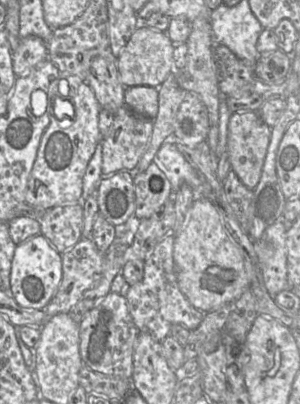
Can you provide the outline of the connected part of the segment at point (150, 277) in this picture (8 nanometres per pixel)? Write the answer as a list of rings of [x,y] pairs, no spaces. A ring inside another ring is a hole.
[[[175,234],[165,236],[154,247],[144,261],[142,281],[131,285],[126,294],[128,310],[140,332],[150,334],[162,342],[174,324],[181,324],[189,330],[199,327],[206,313],[195,308],[180,290],[173,258]]]

